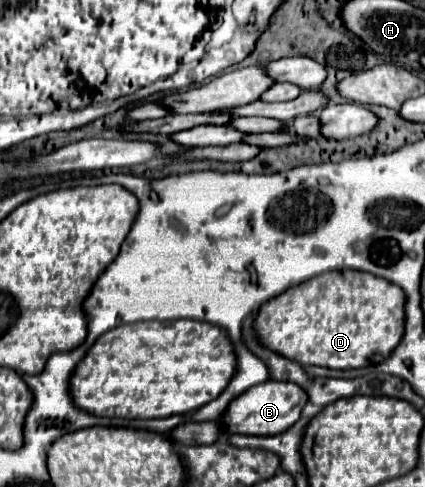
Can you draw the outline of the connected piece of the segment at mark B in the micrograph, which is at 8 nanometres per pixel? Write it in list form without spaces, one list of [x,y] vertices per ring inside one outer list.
[[[267,380],[243,392],[239,398],[235,398],[235,402],[227,406],[221,422],[223,426],[227,426],[227,434],[275,436],[299,420],[299,414],[305,404],[307,404],[307,394],[297,384]]]

